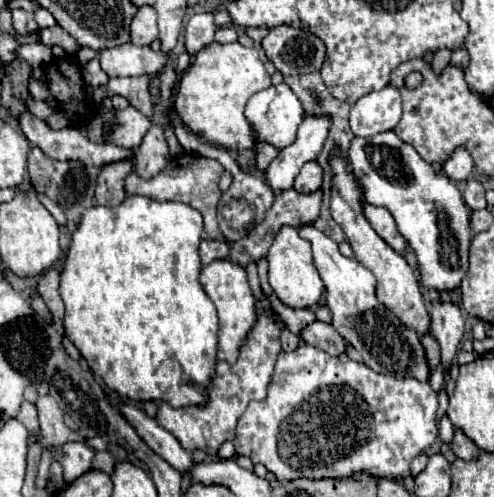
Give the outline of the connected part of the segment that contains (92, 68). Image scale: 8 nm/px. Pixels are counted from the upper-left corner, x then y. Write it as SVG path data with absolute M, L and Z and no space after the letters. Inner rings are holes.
M93 58L83 66L83 80L87 86L101 86L109 80L109 76L99 68L99 60Z

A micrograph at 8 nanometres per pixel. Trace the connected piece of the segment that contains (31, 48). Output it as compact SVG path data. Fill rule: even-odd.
M35 42L31 44L26 44L17 52L19 58L27 60L33 68L43 64L43 62L49 62L51 60L51 52L47 46L43 46L41 42Z

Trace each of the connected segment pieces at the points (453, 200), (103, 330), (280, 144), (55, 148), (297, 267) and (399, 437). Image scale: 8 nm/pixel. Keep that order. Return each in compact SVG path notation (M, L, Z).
M381 132L371 138L353 138L347 152L353 174L365 188L365 202L391 212L399 232L417 256L421 282L427 288L451 290L459 286L467 272L471 228L471 208L465 204L457 184L441 172L435 172L417 150L399 140L395 132Z
M127 196L119 206L91 206L91 210L85 210L81 222L77 224L75 232L71 234L71 246L67 252L65 268L61 272L61 286L59 294L65 304L65 334L75 344L75 348L81 352L81 356L87 360L95 376L101 376L107 388L115 390L121 398L139 400L139 402L167 402L175 408L191 406L191 404L205 404L207 392L201 390L209 384L213 378L213 366L215 366L215 348L217 348L217 312L209 296L199 284L199 242L203 232L203 216L183 204L183 202L157 202L147 196Z
M277 84L277 86L269 86L261 92L257 92L245 106L245 118L249 120L251 128L253 128L253 142L265 142L271 144L275 148L285 148L295 140L297 134L297 126L303 120L303 106L299 102L299 98L291 92L291 88L287 84Z
M31 112L19 114L19 126L21 126L21 132L27 136L27 140L33 146L39 146L47 156L51 156L55 160L79 160L79 162L85 162L85 164L101 166L101 164L111 164L111 162L117 162L117 160L123 160L123 158L129 158L129 156L135 154L135 150L125 150L125 148L119 148L115 144L95 144L87 136L83 136L77 128L53 130L53 128L47 126L45 120L33 116Z
M283 226L279 234L275 236L269 252L267 252L267 262L269 262L269 284L277 298L289 306L289 308L311 308L319 302L325 286L323 280L319 278L319 272L313 264L311 256L311 242L307 242L301 234L299 228L293 226Z
M303 344L293 352L281 352L275 364L275 374L273 380L269 384L269 394L263 402L251 402L249 408L245 410L245 414L239 418L237 424L237 436L233 440L237 454L241 456L249 456L253 460L253 464L263 464L269 472L273 472L279 480L295 480L295 478L347 478L359 472L367 472L375 478L407 478L409 476L409 464L415 456L423 454L437 438L437 420L435 420L435 412L437 412L437 394L435 390L427 384L427 382L419 382L413 378L403 378L397 380L393 376L385 376L379 372L373 372L369 366L365 364L357 364L353 362L347 354L341 356L329 356L327 352Z

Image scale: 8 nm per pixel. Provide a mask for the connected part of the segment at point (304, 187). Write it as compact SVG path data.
M307 162L301 172L295 178L295 190L301 194L313 194L319 190L321 186L321 178L323 178L323 170L317 162Z

